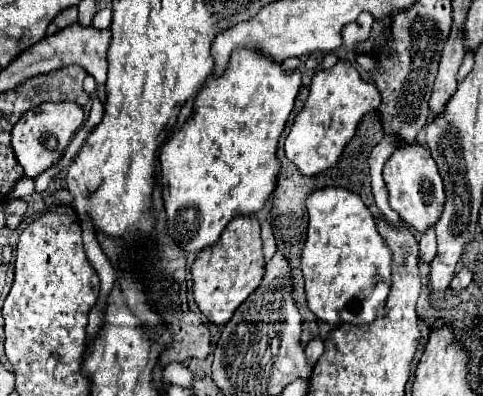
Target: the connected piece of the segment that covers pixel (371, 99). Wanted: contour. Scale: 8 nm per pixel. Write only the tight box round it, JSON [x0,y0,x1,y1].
[284,61,380,175]

